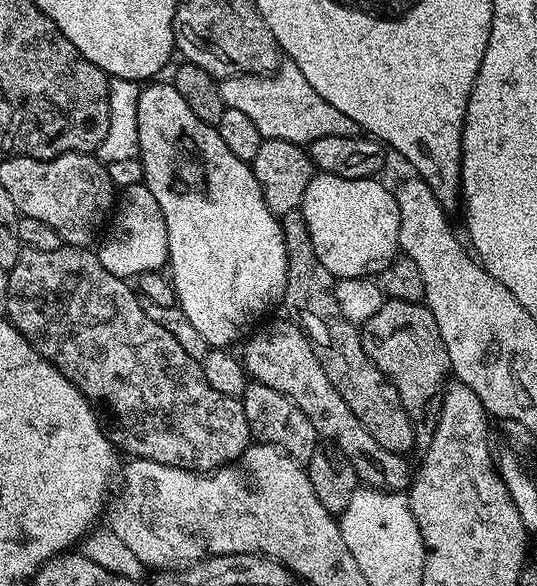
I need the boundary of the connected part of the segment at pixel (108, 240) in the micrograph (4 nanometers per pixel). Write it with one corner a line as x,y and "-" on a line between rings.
143,181
123,187
122,194
124,199
121,202
119,199
118,209
111,215
110,225
103,235
104,243
102,238
98,253
106,272
114,272
114,276
132,280
151,270
160,270
167,263
168,237
162,208
158,208
158,200
154,200
150,188

